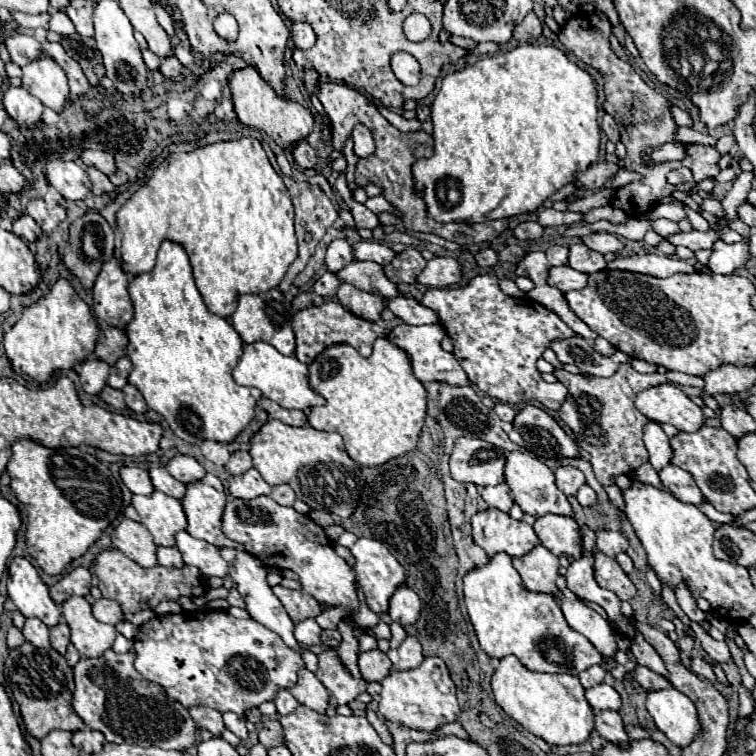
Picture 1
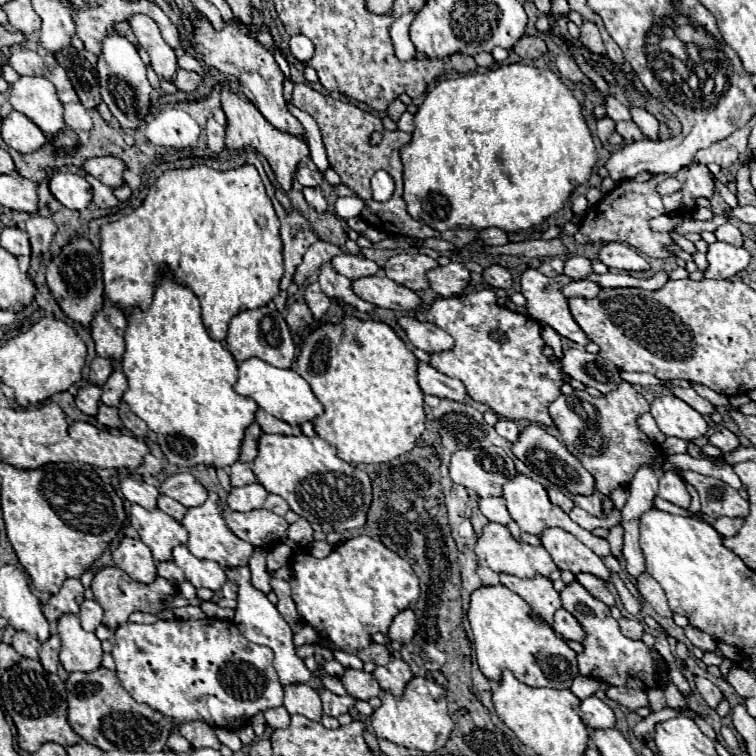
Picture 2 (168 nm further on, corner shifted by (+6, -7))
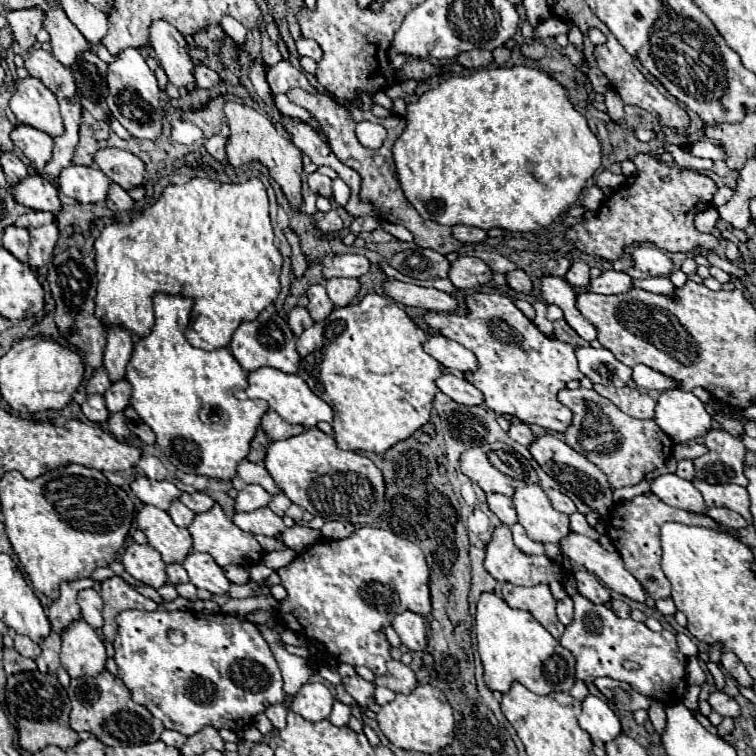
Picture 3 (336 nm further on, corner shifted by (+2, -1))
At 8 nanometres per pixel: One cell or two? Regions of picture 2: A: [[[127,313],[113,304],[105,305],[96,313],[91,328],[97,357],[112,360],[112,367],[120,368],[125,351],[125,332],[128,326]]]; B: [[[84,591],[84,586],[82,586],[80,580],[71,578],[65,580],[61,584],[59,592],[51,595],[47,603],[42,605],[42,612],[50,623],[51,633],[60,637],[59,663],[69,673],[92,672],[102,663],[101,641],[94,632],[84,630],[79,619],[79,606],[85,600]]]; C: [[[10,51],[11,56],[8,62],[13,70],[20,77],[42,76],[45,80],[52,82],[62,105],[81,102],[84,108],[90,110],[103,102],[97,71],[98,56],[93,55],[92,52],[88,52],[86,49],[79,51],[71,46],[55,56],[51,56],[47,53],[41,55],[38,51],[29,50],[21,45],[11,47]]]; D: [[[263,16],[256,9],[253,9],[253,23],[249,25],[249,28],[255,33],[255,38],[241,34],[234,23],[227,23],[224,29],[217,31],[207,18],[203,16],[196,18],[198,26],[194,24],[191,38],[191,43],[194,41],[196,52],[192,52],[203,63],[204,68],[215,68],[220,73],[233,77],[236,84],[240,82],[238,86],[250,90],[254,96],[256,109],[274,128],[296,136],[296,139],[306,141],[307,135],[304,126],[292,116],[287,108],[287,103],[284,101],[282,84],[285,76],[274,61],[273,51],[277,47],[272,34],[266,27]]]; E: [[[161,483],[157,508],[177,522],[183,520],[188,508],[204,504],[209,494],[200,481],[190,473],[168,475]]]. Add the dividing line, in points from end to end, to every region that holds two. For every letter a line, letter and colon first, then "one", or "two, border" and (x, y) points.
A: one
B: two, border (78, 615), (74, 613), (64, 614), (56, 622), (56, 633)
C: two, border (55, 56), (57, 63), (66, 72), (79, 101)
D: one
E: two, border (161, 494), (164, 493), (172, 497), (187, 508)

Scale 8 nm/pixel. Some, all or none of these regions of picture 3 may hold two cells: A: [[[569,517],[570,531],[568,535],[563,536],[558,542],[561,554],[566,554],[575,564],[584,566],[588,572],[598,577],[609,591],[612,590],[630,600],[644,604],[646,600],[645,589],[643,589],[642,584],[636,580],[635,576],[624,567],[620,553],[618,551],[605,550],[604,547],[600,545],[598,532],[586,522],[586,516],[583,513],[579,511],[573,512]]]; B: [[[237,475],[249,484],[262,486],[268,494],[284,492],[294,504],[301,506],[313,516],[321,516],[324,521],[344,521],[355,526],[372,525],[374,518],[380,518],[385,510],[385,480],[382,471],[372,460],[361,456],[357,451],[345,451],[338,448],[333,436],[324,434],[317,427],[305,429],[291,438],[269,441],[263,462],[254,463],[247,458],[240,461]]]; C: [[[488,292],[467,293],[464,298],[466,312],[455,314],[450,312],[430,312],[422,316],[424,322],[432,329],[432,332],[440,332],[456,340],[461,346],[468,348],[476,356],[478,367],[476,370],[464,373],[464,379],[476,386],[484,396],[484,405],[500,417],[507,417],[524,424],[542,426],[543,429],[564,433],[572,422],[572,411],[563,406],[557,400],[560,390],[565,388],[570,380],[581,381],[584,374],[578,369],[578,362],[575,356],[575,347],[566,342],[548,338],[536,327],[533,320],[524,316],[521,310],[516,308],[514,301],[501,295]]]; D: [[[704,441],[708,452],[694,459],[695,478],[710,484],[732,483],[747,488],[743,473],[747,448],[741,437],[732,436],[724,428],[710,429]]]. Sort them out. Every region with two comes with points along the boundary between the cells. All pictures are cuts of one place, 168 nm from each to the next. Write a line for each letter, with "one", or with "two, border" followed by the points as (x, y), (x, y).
A: two, border (570, 531), (582, 533), (598, 542)
B: two, border (263, 462), (265, 469), (280, 490)
C: one
D: one

